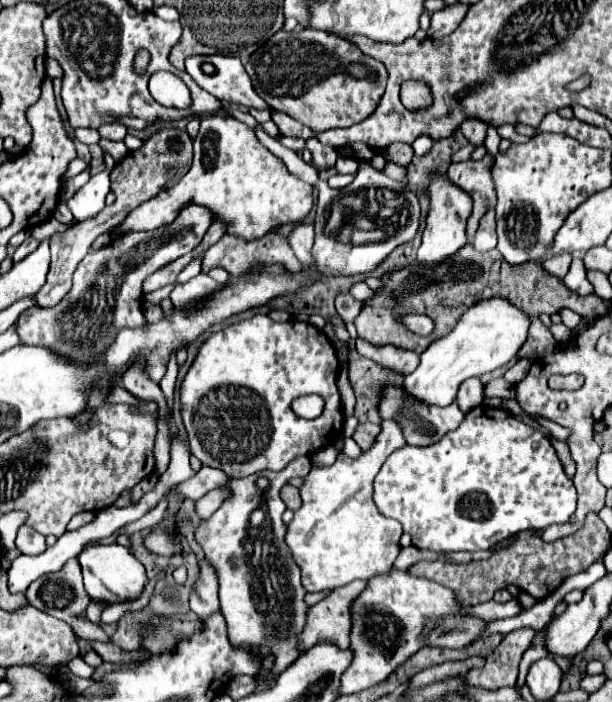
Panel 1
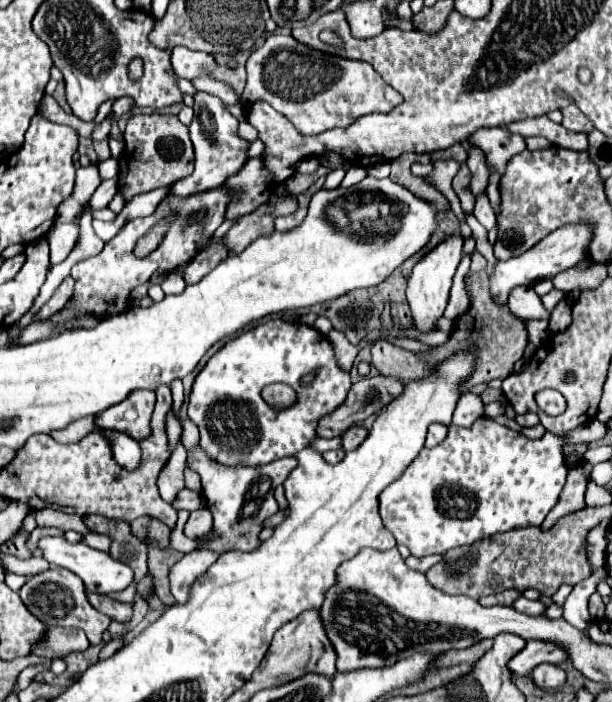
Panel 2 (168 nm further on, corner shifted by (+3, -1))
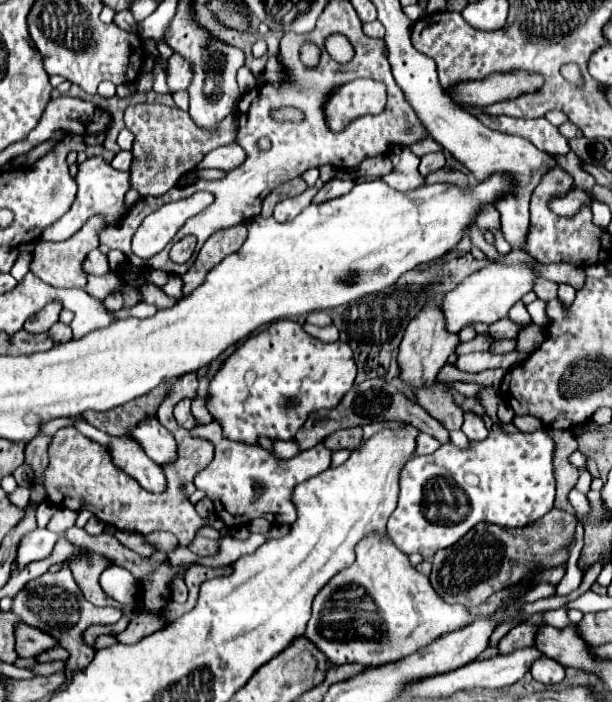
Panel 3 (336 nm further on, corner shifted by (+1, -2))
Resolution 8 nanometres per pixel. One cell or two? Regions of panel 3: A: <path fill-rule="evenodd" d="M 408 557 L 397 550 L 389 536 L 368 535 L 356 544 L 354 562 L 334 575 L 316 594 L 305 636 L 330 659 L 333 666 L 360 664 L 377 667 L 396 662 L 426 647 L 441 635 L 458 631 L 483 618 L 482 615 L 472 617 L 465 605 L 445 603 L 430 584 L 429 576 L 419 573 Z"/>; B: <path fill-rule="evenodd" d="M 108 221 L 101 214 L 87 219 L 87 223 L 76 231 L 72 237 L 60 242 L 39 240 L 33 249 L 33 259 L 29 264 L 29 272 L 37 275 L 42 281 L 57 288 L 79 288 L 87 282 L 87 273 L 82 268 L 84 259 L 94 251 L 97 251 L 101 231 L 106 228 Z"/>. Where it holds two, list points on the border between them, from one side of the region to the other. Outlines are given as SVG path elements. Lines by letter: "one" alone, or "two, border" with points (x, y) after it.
A: one
B: one

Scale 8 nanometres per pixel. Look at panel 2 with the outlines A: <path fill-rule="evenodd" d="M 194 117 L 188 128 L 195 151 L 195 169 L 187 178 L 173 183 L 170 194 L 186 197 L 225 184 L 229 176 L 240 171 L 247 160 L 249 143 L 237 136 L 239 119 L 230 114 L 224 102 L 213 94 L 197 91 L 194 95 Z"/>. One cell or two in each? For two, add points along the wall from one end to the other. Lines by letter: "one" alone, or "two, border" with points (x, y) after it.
A: one

